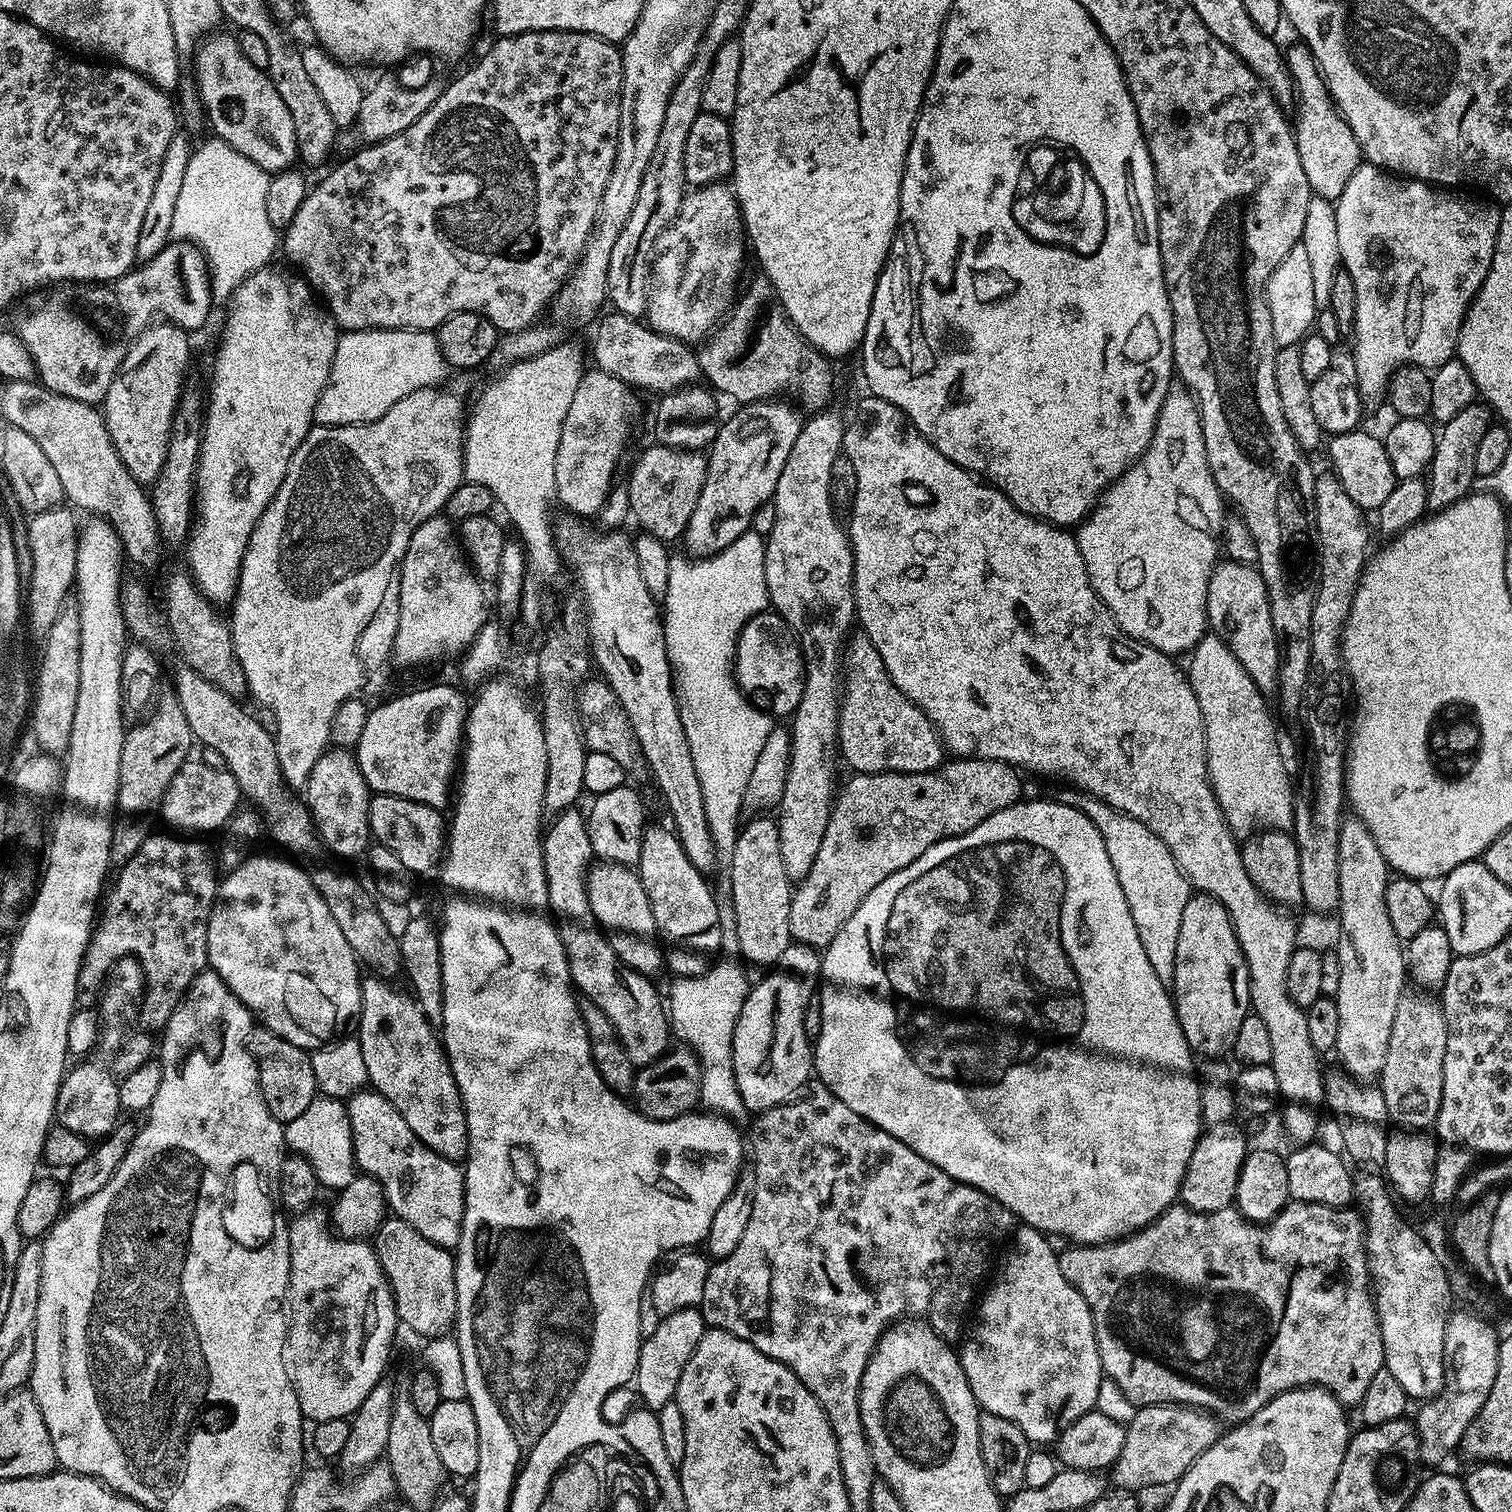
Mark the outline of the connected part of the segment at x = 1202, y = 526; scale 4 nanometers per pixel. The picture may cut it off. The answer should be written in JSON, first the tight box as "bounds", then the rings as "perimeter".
{"bounds":[1074,386,1226,658],"perimeter":[[[1180,386],[1173,387],[1166,394],[1166,398],[1158,410],[1154,434],[1150,438],[1146,451],[1105,490],[1104,495],[1097,500],[1096,507],[1092,509],[1089,515],[1084,517],[1082,523],[1074,532],[1080,547],[1080,553],[1086,562],[1086,574],[1090,578],[1092,589],[1096,591],[1100,601],[1112,611],[1113,618],[1116,619],[1118,626],[1125,634],[1133,636],[1135,640],[1140,640],[1144,644],[1154,646],[1154,650],[1165,652],[1166,655],[1173,658],[1179,657],[1179,652],[1191,653],[1197,642],[1204,637],[1208,628],[1206,594],[1208,593],[1210,574],[1218,563],[1218,553],[1222,548],[1221,536],[1226,519],[1224,508],[1226,509],[1226,501],[1220,495],[1218,486],[1210,474],[1210,466],[1206,462],[1206,446],[1202,438],[1200,412],[1196,409],[1196,402],[1193,400],[1191,392]]]}

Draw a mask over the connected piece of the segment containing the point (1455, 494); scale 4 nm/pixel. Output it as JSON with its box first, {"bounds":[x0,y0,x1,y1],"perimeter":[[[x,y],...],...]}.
{"bounds":[1426,402,1493,509],"perimeter":[[[1477,402],[1466,406],[1466,410],[1458,410],[1458,414],[1454,414],[1454,418],[1450,418],[1450,422],[1446,422],[1439,429],[1434,458],[1426,473],[1429,509],[1449,508],[1473,491],[1477,477],[1474,457],[1478,454],[1478,442],[1482,442],[1486,430],[1493,423],[1492,409],[1483,402]]]}

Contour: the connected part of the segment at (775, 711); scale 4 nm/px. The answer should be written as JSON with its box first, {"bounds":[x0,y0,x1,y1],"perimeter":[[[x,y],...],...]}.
{"bounds":[734,610,804,718],"perimeter":[[[765,610],[759,612],[754,618],[750,618],[741,630],[740,637],[736,639],[734,661],[736,684],[755,708],[762,709],[773,718],[791,717],[802,698],[802,686],[804,685],[804,660],[800,657],[800,649],[791,639],[784,640],[784,632],[786,636],[784,619],[775,610]]]}

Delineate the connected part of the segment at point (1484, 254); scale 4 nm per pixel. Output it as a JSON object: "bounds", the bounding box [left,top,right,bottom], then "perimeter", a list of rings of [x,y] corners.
{"bounds":[1335,162,1501,402],"perimeter":[[[1367,162],[1361,163],[1358,170],[1346,182],[1346,190],[1335,200],[1336,205],[1336,229],[1338,230],[1338,250],[1343,271],[1354,278],[1354,290],[1356,291],[1356,309],[1354,310],[1354,326],[1352,332],[1356,336],[1356,345],[1352,348],[1351,371],[1356,378],[1356,384],[1360,387],[1361,397],[1371,402],[1385,395],[1388,390],[1389,377],[1396,369],[1404,365],[1435,370],[1443,366],[1447,360],[1456,356],[1456,343],[1460,337],[1460,327],[1464,321],[1464,315],[1468,313],[1468,306],[1476,296],[1477,290],[1482,286],[1486,274],[1490,270],[1490,262],[1494,258],[1494,246],[1498,238],[1498,226],[1500,225],[1501,209],[1491,203],[1479,204],[1476,200],[1459,200],[1451,196],[1451,191],[1441,190],[1439,187],[1426,184],[1422,180],[1405,178],[1399,174],[1385,172],[1382,168],[1375,168]]]}

